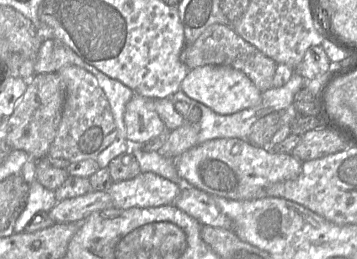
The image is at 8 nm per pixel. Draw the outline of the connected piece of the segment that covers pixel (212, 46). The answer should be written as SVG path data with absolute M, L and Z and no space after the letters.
M222 24L210 25L192 45L185 45L180 59L189 69L204 65L230 66L243 72L261 92L272 88L277 67L275 61L245 41L230 26Z

